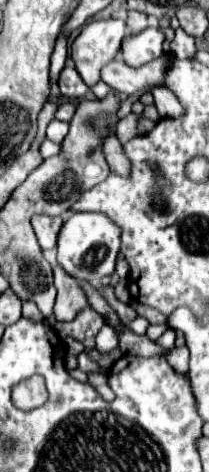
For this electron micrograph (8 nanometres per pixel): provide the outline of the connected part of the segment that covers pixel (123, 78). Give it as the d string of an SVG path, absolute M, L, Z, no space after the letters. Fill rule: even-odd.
M164 53L156 61L150 61L142 67L130 67L124 61L114 59L108 65L104 65L102 81L112 89L116 89L118 93L126 93L126 95L134 95L138 91L148 93L154 87L166 85L164 79L172 67L172 61L174 61L172 53Z

